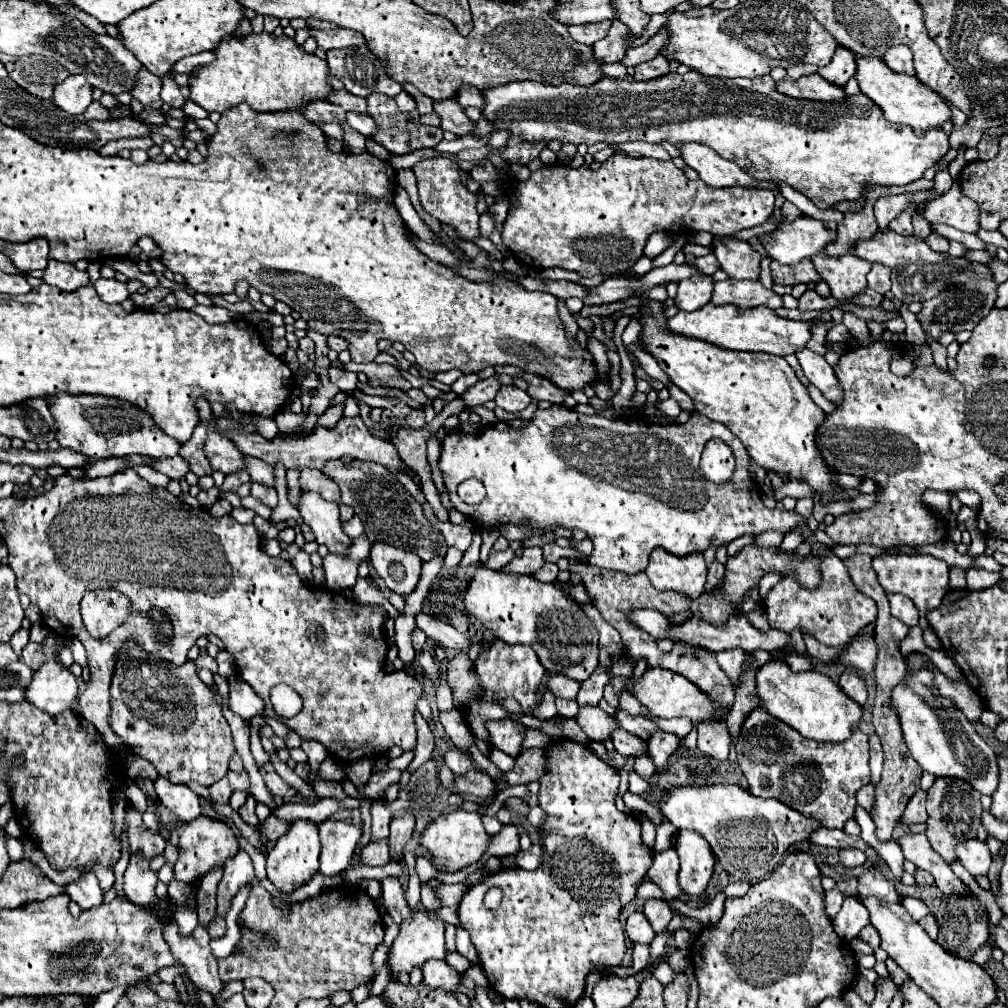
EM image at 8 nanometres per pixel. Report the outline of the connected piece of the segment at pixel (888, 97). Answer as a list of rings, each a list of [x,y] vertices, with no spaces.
[[[854,54],[854,58],[856,58],[854,78],[860,84],[862,94],[872,98],[882,108],[886,120],[908,124],[916,130],[916,134],[924,134],[924,130],[938,128],[946,120],[950,120],[950,108],[942,102],[942,98],[936,92],[928,90],[928,86],[924,86],[916,76],[896,74],[894,70],[888,70],[882,58],[868,58],[862,54]]]

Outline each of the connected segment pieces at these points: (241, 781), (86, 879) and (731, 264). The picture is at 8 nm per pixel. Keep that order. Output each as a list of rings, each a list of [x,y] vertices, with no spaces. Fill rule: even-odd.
[[[242,770],[242,772],[228,772],[226,778],[230,780],[234,790],[242,790],[242,792],[246,792],[250,796],[250,778],[248,778],[246,770]]]
[[[86,872],[86,874],[82,874],[78,880],[66,884],[62,892],[64,892],[72,902],[76,902],[82,910],[100,906],[100,904],[102,904],[102,898],[104,898],[104,892],[102,892],[102,888],[98,886],[98,880],[96,880],[96,876],[94,876],[92,872]]]
[[[714,236],[714,254],[720,262],[720,268],[728,272],[730,278],[758,280],[762,256],[752,250],[748,242],[742,242],[734,236]]]

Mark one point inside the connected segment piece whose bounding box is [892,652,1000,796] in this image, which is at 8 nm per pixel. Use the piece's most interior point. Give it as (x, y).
(940, 738)

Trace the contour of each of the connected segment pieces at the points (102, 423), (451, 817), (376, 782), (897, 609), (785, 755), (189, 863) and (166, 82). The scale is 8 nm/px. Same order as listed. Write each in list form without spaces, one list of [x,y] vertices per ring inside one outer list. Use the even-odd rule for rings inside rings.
[[[60,394],[60,398],[48,398],[48,408],[52,410],[58,444],[88,458],[122,458],[132,454],[172,458],[180,450],[180,442],[168,438],[144,410],[136,410],[128,402],[116,402],[116,398],[104,398],[100,394]]]
[[[460,808],[460,810],[452,810],[448,814],[436,816],[430,824],[426,824],[424,832],[420,834],[418,844],[424,850],[428,850],[428,854],[432,856],[432,866],[438,872],[458,872],[466,866],[482,860],[484,852],[490,846],[490,840],[492,838],[484,832],[478,812],[466,812]]]
[[[388,769],[386,772],[373,773],[369,782],[359,792],[362,797],[376,798],[392,784],[398,783],[402,771],[398,769]]]
[[[888,594],[892,616],[902,620],[906,626],[918,624],[918,610],[910,598],[904,598],[902,594]]]
[[[758,708],[744,722],[736,752],[738,752],[738,764],[748,780],[750,794],[754,794],[758,798],[776,798],[776,800],[784,802],[786,806],[792,806],[806,818],[816,818],[822,826],[828,826],[828,828],[844,826],[846,820],[850,820],[854,816],[856,792],[862,786],[870,784],[868,736],[864,732],[860,732],[858,728],[852,730],[852,736],[844,742],[826,742],[824,744],[824,742],[804,738],[794,728],[772,718],[764,708]]]
[[[156,804],[156,814],[162,818],[162,822],[168,826],[170,832],[176,832],[180,836],[180,842],[178,842],[180,856],[178,856],[178,860],[174,864],[174,874],[176,874],[176,880],[180,880],[180,882],[192,884],[192,882],[204,878],[214,866],[224,866],[240,850],[234,832],[224,822],[200,816],[194,822],[180,822],[180,826],[174,828],[172,822],[176,820],[176,816],[168,808],[164,808],[162,804]]]
[[[170,72],[170,74],[166,74],[166,76],[162,78],[162,92],[160,92],[160,96],[162,96],[162,100],[164,100],[166,104],[170,104],[172,108],[182,108],[182,106],[186,104],[186,98],[182,98],[180,88],[178,88],[178,84],[174,82],[174,72]]]

